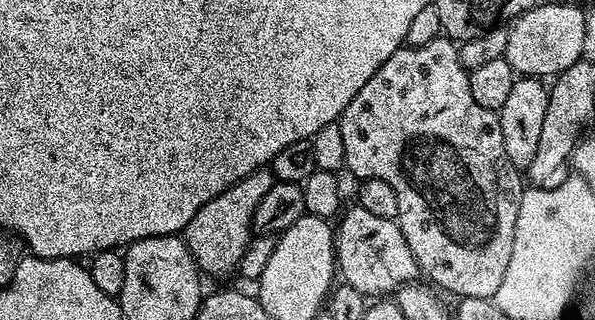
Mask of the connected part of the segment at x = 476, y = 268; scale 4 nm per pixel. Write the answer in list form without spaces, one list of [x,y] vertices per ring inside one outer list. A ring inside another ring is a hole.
[[[440,36],[436,40],[428,40],[428,44],[403,45],[401,50],[392,52],[392,56],[388,56],[388,60],[380,64],[376,76],[372,76],[372,80],[368,80],[368,84],[364,84],[364,88],[360,88],[356,96],[352,96],[352,104],[344,108],[337,125],[344,136],[345,169],[351,170],[358,180],[375,178],[392,184],[396,200],[400,200],[400,212],[396,221],[398,227],[402,229],[404,240],[408,240],[408,248],[412,248],[412,256],[419,271],[423,275],[427,274],[431,278],[429,281],[439,291],[447,290],[450,294],[458,294],[459,299],[493,298],[494,293],[500,288],[500,280],[504,280],[504,272],[508,272],[508,260],[512,260],[512,240],[516,236],[516,216],[520,212],[524,178],[519,167],[512,165],[508,160],[508,152],[504,152],[504,136],[500,132],[497,113],[488,108],[480,108],[480,104],[476,104],[476,99],[472,97],[470,75],[462,65],[458,46],[451,39]]]

